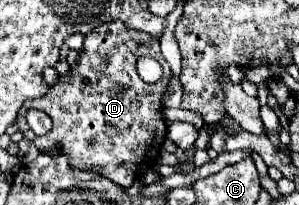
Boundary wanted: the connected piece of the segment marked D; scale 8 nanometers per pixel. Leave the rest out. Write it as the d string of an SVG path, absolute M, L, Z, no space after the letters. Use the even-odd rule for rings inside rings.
M108 22L108 24L96 26L96 30L92 30L84 38L84 46L80 50L76 66L72 68L72 76L74 78L70 82L54 84L46 96L30 100L20 108L18 120L16 120L20 132L24 134L24 138L32 140L40 152L50 152L56 144L62 144L62 152L66 152L70 156L70 164L74 168L82 168L82 170L94 168L96 172L100 172L102 176L106 176L114 184L118 184L122 188L130 188L130 184L136 178L140 178L146 170L150 170L150 166L158 160L160 148L166 140L166 120L162 114L160 98L162 98L162 92L166 90L168 82L172 80L172 70L160 52L158 38L152 38L150 34L144 34L144 32L128 30L122 22ZM140 56L154 56L162 64L164 74L156 84L146 84L138 76L136 60ZM28 108L44 110L52 118L54 126L52 126L50 134L36 136L30 130L30 126L26 124L26 110Z

